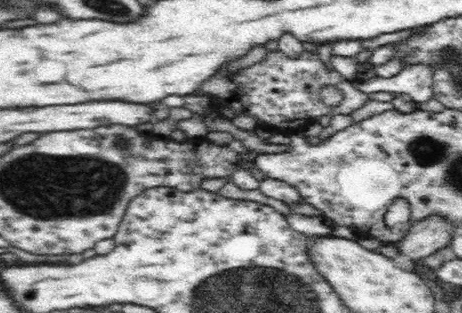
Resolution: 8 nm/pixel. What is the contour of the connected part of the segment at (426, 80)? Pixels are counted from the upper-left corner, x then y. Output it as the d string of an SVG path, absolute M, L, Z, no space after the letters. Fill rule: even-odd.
M418 64L387 78L376 75L369 80L355 79L354 82L360 91L369 95L378 91L393 91L398 94L406 93L414 102L422 103L433 96L432 74L432 65Z

